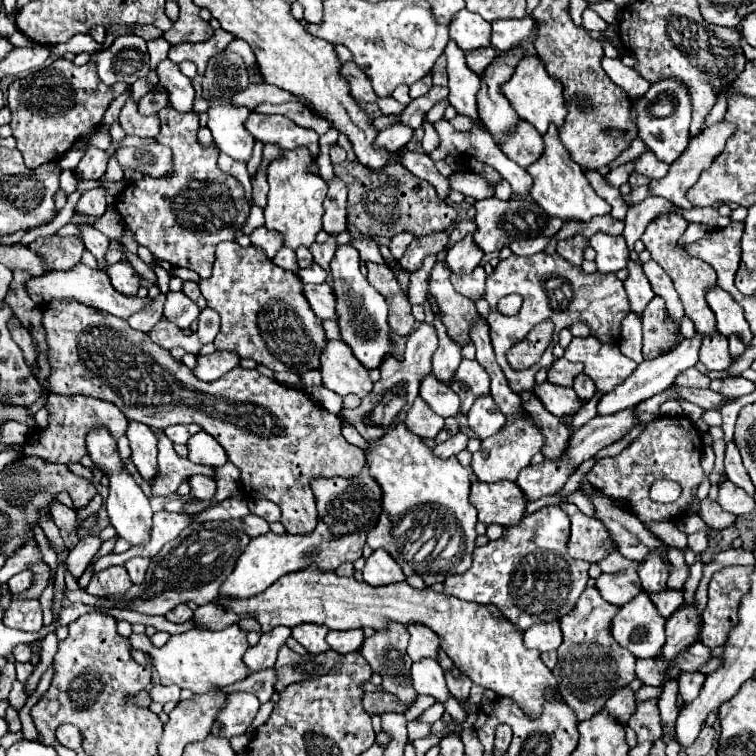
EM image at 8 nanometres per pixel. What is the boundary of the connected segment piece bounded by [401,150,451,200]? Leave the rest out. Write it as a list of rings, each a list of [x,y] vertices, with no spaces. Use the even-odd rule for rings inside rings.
[[[407,150],[405,154],[401,154],[401,164],[411,172],[415,174],[417,178],[429,182],[435,190],[437,190],[437,196],[441,200],[445,200],[449,196],[449,178],[441,176],[433,164],[433,160],[427,156],[427,154],[419,154],[419,152],[411,152]]]

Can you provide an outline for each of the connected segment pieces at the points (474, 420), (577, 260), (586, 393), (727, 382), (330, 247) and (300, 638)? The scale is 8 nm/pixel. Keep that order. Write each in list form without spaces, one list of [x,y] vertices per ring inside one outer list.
[[[485,394],[485,396],[479,396],[475,400],[475,404],[471,406],[469,414],[469,428],[477,434],[477,438],[485,440],[489,436],[495,436],[501,426],[505,424],[505,416],[501,414],[499,406],[495,404],[495,400],[491,398],[491,394]]]
[[[581,234],[571,236],[569,240],[561,240],[557,244],[557,252],[571,264],[581,266],[583,264],[583,250],[587,248],[587,238]]]
[[[579,374],[577,378],[575,378],[575,384],[573,384],[573,390],[575,390],[575,394],[577,394],[577,398],[581,400],[581,402],[587,402],[593,394],[595,394],[595,384],[585,376],[585,374]]]
[[[725,378],[725,380],[711,380],[709,388],[713,392],[719,392],[723,396],[731,396],[731,398],[739,398],[743,394],[751,394],[755,390],[755,384],[745,380],[745,378]]]
[[[329,236],[323,244],[317,244],[315,242],[309,250],[313,252],[313,258],[317,260],[317,264],[321,264],[329,272],[329,262],[335,256],[335,250],[337,250],[337,238],[335,236]]]
[[[301,624],[301,626],[295,626],[291,628],[291,636],[307,648],[307,652],[311,654],[319,654],[319,652],[327,652],[329,650],[329,644],[325,642],[325,636],[327,636],[327,628],[321,626],[321,624]]]

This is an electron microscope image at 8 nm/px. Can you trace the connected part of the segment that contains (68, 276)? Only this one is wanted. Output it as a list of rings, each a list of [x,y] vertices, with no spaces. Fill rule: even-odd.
[[[77,264],[73,266],[71,270],[65,270],[65,272],[47,272],[43,276],[37,276],[37,278],[31,278],[29,282],[25,282],[25,290],[27,294],[31,296],[31,300],[39,306],[43,304],[49,304],[51,300],[61,300],[61,298],[71,298],[71,300],[77,300],[85,306],[91,306],[91,308],[97,308],[97,310],[103,310],[107,314],[113,314],[113,316],[119,316],[119,318],[129,318],[131,314],[135,314],[139,308],[143,308],[145,304],[151,302],[151,298],[125,298],[125,294],[117,294],[109,282],[109,276],[107,272],[103,270],[93,270],[85,264]]]

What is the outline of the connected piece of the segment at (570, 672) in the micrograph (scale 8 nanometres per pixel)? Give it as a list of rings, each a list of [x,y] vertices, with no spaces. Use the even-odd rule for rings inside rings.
[[[587,586],[575,608],[559,620],[563,630],[563,644],[557,650],[559,662],[553,670],[553,676],[557,678],[557,690],[577,712],[579,720],[589,720],[605,706],[617,686],[627,686],[637,678],[635,656],[629,650],[623,650],[611,636],[611,620],[617,610],[617,606],[601,598],[595,586]]]

